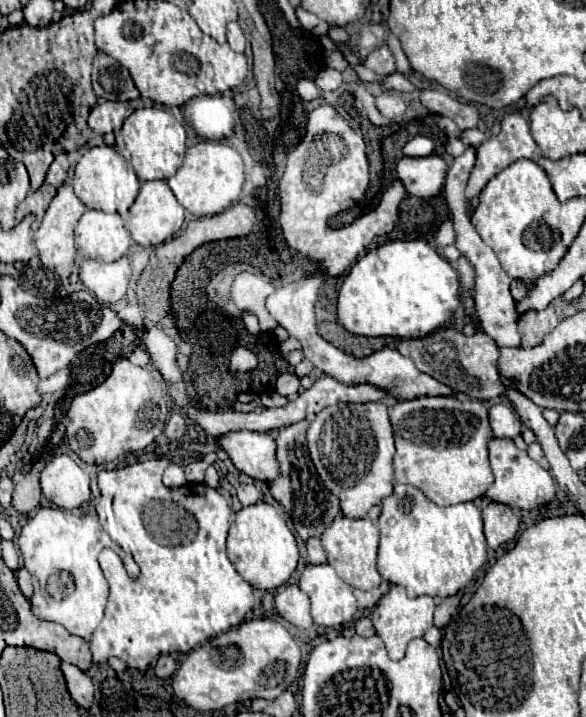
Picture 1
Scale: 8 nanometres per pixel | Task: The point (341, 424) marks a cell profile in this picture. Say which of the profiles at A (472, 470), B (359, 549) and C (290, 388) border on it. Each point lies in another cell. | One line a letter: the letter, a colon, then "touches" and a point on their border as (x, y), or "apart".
A: touches (393, 442)
B: touches (351, 517)
C: apart

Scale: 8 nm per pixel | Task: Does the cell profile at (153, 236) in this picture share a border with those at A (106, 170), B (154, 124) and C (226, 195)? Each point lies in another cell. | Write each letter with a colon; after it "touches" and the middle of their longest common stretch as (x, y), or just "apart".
A: touches (134, 200)
B: touches (151, 181)
C: touches (174, 195)

